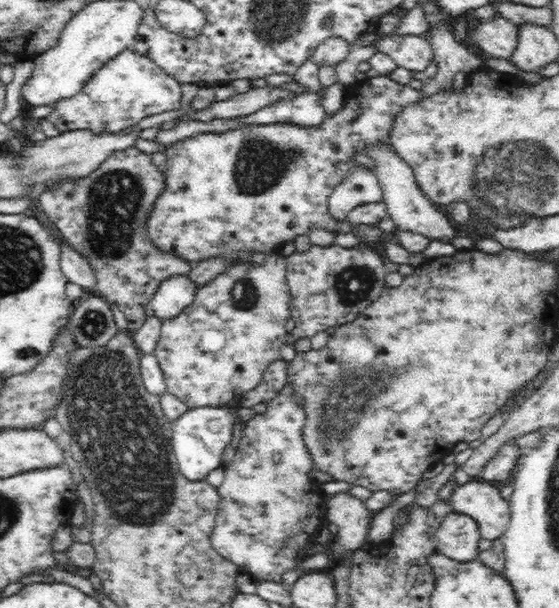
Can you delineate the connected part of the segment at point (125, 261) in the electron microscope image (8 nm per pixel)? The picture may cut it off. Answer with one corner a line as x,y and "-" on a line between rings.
131,147
114,152
89,177
68,179
65,183
59,183
55,189
45,190
38,197
39,211
47,214
49,221
59,229
65,242
90,263
95,277
95,294
123,312
130,334
145,323
145,305
152,300
161,282
168,277
187,275
193,264
175,254
159,250
147,234
145,213
149,215
161,189
165,189
165,179
159,167
151,163
149,155
139,153
135,147

